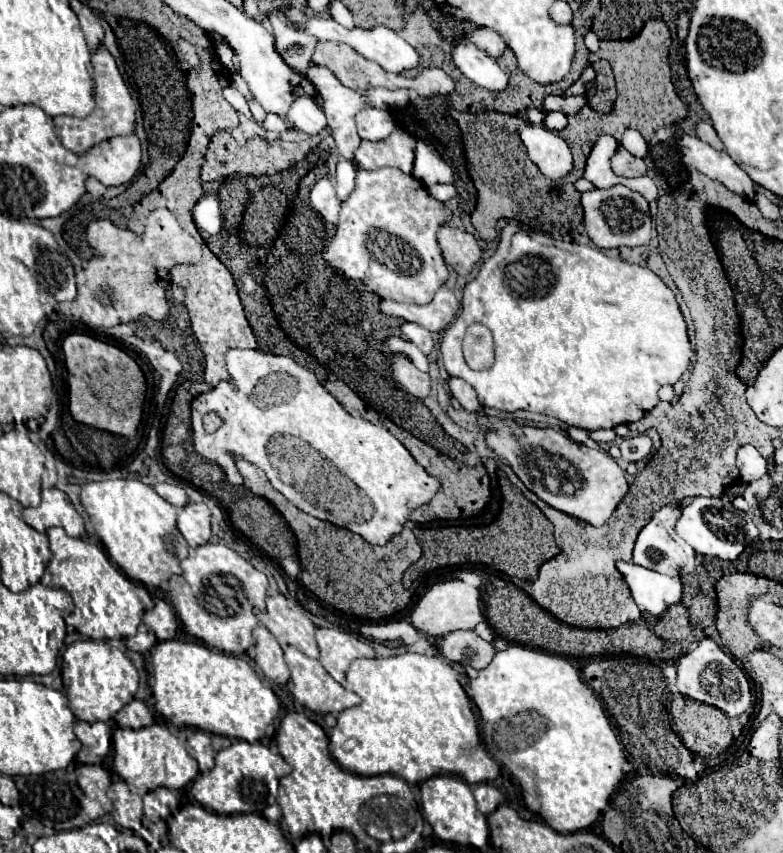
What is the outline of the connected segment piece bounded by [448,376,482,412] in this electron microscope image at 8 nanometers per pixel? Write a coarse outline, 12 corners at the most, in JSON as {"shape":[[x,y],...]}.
{"shape":[[458,376],[448,378],[452,396],[466,412],[482,412],[476,390]]}

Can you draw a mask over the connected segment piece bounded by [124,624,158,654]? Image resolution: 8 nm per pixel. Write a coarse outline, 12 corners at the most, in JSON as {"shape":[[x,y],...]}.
{"shape":[[144,624],[138,634],[126,638],[130,650],[144,654],[158,642]]}

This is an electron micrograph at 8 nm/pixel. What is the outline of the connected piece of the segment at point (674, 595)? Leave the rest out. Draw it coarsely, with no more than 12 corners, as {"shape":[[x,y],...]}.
{"shape":[[616,562],[642,612],[680,602],[682,582],[634,562]]}

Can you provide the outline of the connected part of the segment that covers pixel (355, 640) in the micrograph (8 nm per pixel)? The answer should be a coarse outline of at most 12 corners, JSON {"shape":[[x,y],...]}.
{"shape":[[318,628],[320,664],[340,684],[356,658],[374,658],[358,634]]}

